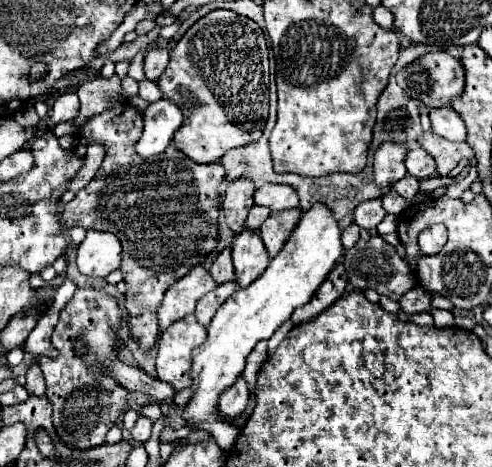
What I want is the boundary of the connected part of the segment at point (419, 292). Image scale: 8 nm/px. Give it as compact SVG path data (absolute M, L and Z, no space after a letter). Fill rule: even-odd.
M413 288L413 290L409 290L401 300L399 300L399 304L401 304L401 310L403 312L407 312L407 314L417 314L417 312L433 312L433 308L431 308L431 294L429 292L425 292L423 288Z

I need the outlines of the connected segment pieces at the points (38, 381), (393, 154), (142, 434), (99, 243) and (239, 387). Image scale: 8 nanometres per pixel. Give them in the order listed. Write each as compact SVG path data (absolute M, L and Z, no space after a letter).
M37 362L27 370L25 376L27 376L27 382L25 382L27 392L33 396L43 396L45 394L45 380L43 380L43 372Z
M385 142L375 152L375 182L381 190L389 190L393 182L407 174L405 168L407 148L397 142Z
M139 416L139 420L137 420L135 426L131 428L131 436L133 436L135 442L145 444L145 442L151 438L151 420Z
M87 230L85 240L77 248L79 272L93 278L105 278L121 264L121 244L111 232Z
M239 378L231 388L227 388L221 394L221 398L219 398L219 412L223 414L225 422L233 424L243 414L243 410L247 408L247 402L249 402L249 390L247 390L245 380Z

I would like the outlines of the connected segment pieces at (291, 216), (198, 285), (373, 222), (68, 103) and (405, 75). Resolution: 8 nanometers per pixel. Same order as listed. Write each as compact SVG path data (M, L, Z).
M293 208L293 210L281 210L281 212L273 212L265 224L261 226L259 234L265 242L267 252L273 256L277 256L277 252L281 252L283 242L289 238L289 232L297 226L297 220L301 218L301 208Z
M203 266L193 268L185 278L177 280L173 288L165 292L163 302L159 304L159 330L163 332L169 324L195 312L195 304L215 288L215 280Z
M381 198L365 200L355 208L355 224L373 232L377 228L377 224L385 218L385 214L387 212L381 206Z
M75 90L59 94L51 106L51 116L45 120L45 126L53 130L61 122L71 122L79 114L79 96Z
M437 50L437 52L425 54L421 58L413 60L411 64L403 66L401 70L397 70L395 80L421 106L441 108L441 106L449 106L453 98L461 96L461 92L465 88L465 70L463 70L463 66L461 66L461 62L457 58L453 58L451 54L447 54L443 50Z

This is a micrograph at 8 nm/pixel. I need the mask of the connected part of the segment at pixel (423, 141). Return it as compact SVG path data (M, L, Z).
M423 132L419 138L419 144L435 158L439 176L449 176L449 172L463 160L473 158L473 150L467 142L449 142L437 136L435 132Z

